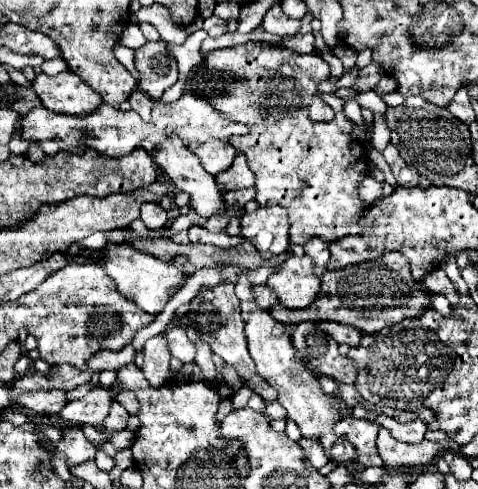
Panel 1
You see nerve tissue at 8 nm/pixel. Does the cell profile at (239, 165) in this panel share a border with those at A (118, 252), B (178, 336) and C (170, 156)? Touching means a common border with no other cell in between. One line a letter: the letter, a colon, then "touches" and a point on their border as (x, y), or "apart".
A: apart
B: apart
C: touches (218, 184)

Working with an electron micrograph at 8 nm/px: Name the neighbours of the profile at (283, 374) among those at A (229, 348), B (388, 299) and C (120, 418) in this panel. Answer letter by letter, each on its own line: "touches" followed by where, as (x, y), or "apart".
A: touches (248, 348)
B: touches (278, 320)
C: apart

